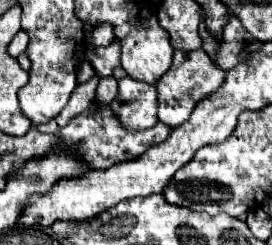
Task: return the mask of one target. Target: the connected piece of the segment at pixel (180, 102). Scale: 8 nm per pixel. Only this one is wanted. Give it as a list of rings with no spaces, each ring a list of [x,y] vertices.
[[[203,49],[191,51],[191,53],[175,51],[169,71],[155,85],[157,93],[159,93],[159,121],[171,129],[185,123],[189,119],[191,111],[195,109],[195,103],[199,103],[199,99],[203,99],[203,95],[209,95],[211,91],[215,91],[215,87],[219,87],[219,83],[223,83],[223,77],[225,77],[225,71],[221,71],[211,61],[211,57],[205,55]]]

